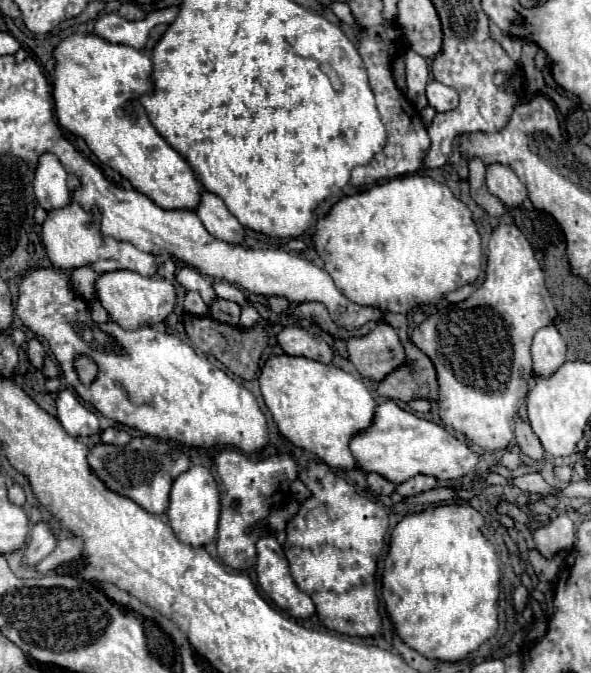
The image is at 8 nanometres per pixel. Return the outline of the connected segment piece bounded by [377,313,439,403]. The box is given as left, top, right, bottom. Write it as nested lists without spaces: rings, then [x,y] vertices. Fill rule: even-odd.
[[[385,313],[383,315],[383,321],[389,323],[399,335],[401,335],[401,343],[405,347],[405,355],[407,355],[407,361],[405,365],[397,367],[393,373],[389,373],[381,383],[379,383],[379,389],[377,393],[383,397],[383,399],[393,399],[393,401],[413,401],[413,399],[427,399],[431,403],[437,403],[439,401],[439,383],[437,383],[437,371],[431,363],[431,359],[417,347],[409,341],[409,335],[407,335],[407,317],[401,315],[401,313]]]

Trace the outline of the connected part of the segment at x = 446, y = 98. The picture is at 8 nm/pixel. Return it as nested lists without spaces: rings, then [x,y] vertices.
[[[429,81],[427,83],[427,99],[429,99],[429,105],[435,107],[439,113],[445,113],[445,111],[451,111],[459,105],[459,95],[453,87],[447,87],[439,81]]]

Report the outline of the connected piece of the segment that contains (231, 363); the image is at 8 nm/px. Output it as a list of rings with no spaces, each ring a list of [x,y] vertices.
[[[185,315],[185,331],[189,335],[189,341],[193,347],[201,349],[205,355],[213,355],[217,361],[221,361],[233,375],[237,375],[243,381],[253,381],[259,375],[259,361],[261,361],[261,353],[267,347],[267,335],[261,335],[261,327],[255,325],[253,331],[245,333],[239,331],[235,327],[229,327],[225,323],[213,321],[213,319],[199,319],[199,317],[191,317]]]

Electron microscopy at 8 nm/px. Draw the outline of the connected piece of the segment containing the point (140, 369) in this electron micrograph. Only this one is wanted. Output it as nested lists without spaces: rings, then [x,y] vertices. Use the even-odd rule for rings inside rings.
[[[35,269],[27,275],[21,277],[19,281],[19,299],[17,299],[17,309],[15,313],[21,317],[23,325],[31,329],[37,337],[43,337],[51,353],[61,365],[63,377],[69,385],[75,387],[79,397],[93,405],[101,415],[123,423],[127,427],[139,429],[145,435],[159,437],[159,439],[175,439],[183,445],[189,447],[213,447],[213,445],[231,445],[237,447],[245,453],[255,453],[259,451],[269,435],[267,435],[267,421],[265,415],[261,413],[255,397],[235,383],[227,373],[221,369],[215,369],[207,357],[197,355],[191,345],[185,341],[159,333],[153,327],[141,327],[137,331],[125,331],[117,323],[95,323],[91,319],[91,309],[87,301],[77,297],[69,285],[69,279],[59,275],[57,269]],[[79,355],[91,357],[99,373],[93,383],[85,385],[79,381],[75,361]]]

